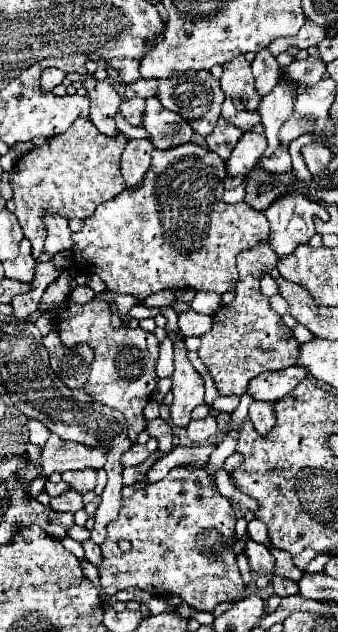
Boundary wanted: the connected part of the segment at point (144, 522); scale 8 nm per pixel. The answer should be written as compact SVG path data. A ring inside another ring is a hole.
M174 468L164 480L138 488L130 500L122 500L120 514L110 522L108 538L100 544L104 562L98 568L102 586L116 586L120 590L136 586L152 596L170 596L178 594L190 608L198 612L212 612L224 600L240 600L244 596L244 582L236 564L234 548L234 508L232 504L216 490L212 478L206 470L188 470ZM128 540L132 544L130 552L120 552L118 542Z

